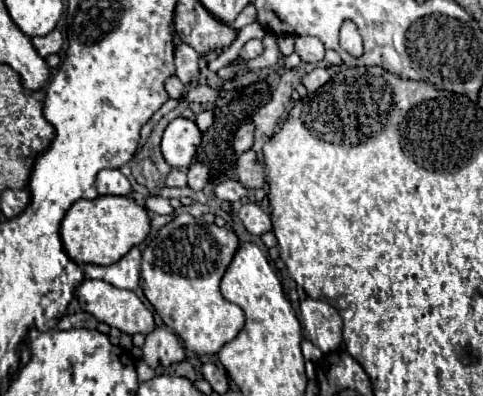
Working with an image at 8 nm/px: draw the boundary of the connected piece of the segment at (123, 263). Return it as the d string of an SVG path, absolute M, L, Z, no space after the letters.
M134 247L130 253L126 253L118 263L114 265L86 265L84 275L90 279L100 279L106 281L118 289L130 289L134 291L140 281L140 249Z

